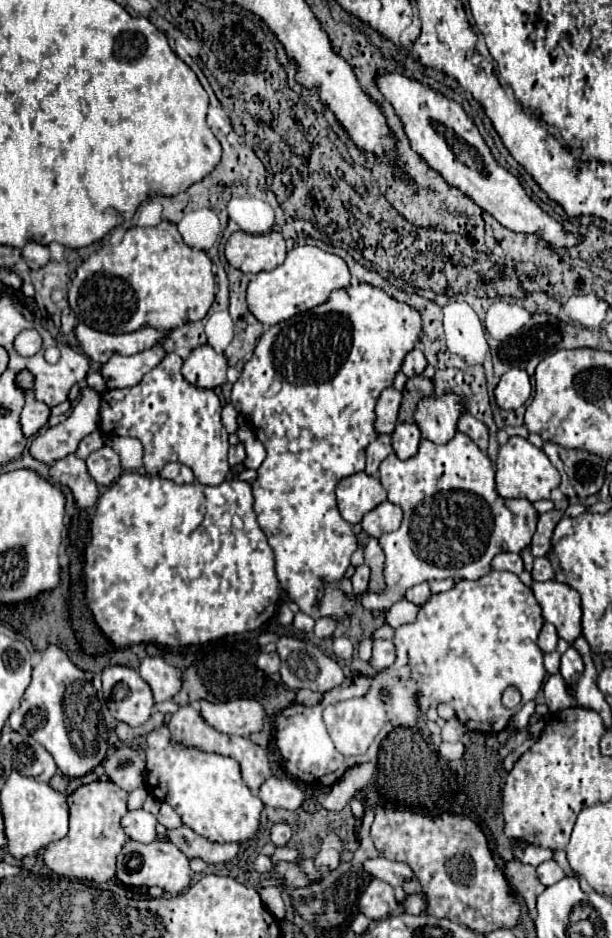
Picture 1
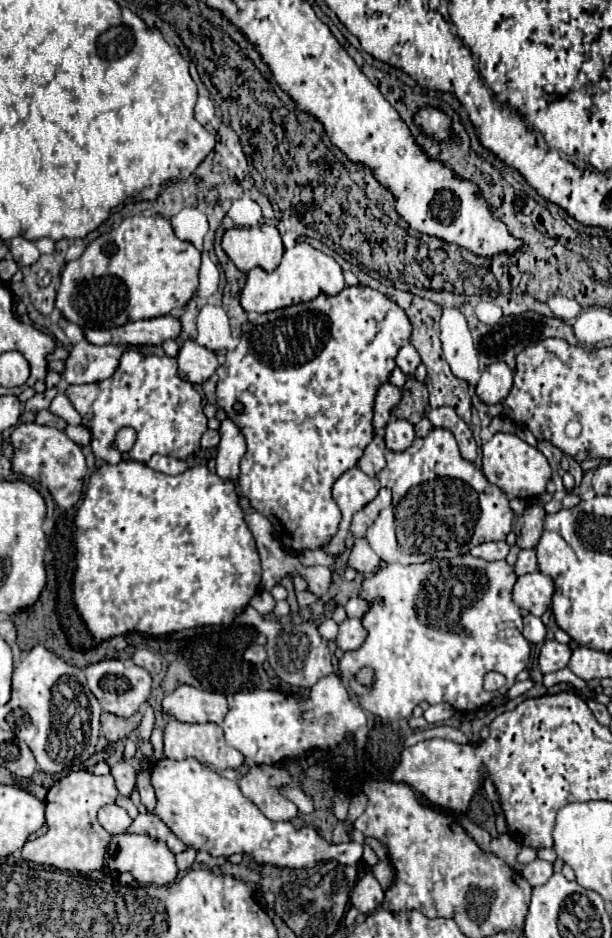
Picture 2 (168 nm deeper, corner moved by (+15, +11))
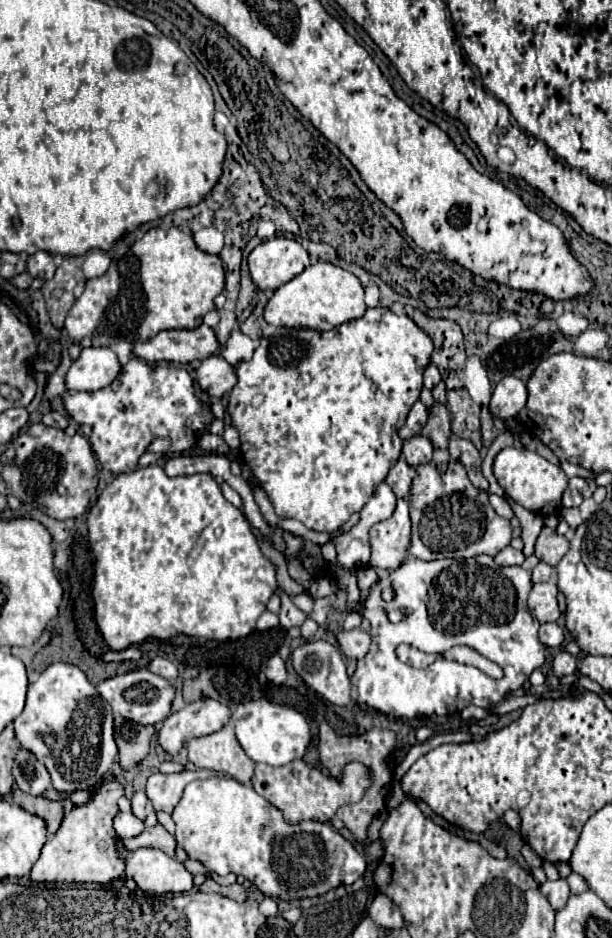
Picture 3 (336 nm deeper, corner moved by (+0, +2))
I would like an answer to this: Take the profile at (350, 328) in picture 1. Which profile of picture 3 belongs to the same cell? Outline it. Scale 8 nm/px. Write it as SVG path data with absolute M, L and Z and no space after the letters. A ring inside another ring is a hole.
M383 307L367 309L361 319L347 321L343 325L333 327L331 331L309 331L309 329L305 331L305 329L279 327L279 329L275 329L275 333L271 337L263 337L261 339L259 347L255 349L253 359L237 367L237 385L229 393L229 407L227 407L227 411L231 415L233 427L241 435L243 463L251 469L251 473L253 473L255 481L259 483L259 487L265 489L265 493L271 499L273 509L275 509L275 513L279 517L297 519L307 529L313 529L313 531L333 533L345 521L349 521L349 517L355 511L363 509L367 499L373 495L373 489L381 481L385 481L389 469L397 463L397 459L401 455L403 439L399 437L399 429L403 427L403 421L407 417L407 409L411 409L411 405L421 395L423 371L431 363L431 353L433 353L433 341L431 341L431 337L427 337L427 333L423 333L407 315L395 315L391 309L383 309ZM257 393L263 393L263 403L259 407L253 407L251 399Z

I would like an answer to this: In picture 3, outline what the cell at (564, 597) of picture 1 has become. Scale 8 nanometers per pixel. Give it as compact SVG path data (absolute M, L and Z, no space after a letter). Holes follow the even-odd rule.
M535 583L529 593L529 611L539 619L539 623L557 621L561 611L557 605L557 585L547 583Z

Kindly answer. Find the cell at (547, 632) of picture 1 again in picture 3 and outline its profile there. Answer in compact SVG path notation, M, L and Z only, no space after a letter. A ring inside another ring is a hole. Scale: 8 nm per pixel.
M543 623L539 629L539 641L547 647L559 647L563 643L563 629L557 623Z

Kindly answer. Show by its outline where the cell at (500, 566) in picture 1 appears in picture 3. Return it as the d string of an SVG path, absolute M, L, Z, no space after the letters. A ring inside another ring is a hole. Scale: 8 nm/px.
M505 547L495 555L497 565L521 565L525 561L525 555L513 547Z

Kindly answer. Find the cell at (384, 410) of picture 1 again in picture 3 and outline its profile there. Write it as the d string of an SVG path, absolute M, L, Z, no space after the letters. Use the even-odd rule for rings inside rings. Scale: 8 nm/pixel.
M417 401L417 403L411 407L409 415L407 415L407 421L405 421L403 429L401 429L401 437L403 437L403 439L411 439L411 437L419 435L421 427L427 423L427 417L429 417L427 407L425 407L421 401Z

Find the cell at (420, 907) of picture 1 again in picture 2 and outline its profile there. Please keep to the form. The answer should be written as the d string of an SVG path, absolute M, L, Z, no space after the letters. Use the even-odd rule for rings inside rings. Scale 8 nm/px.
M380 862L378 866L372 868L372 872L374 872L376 880L380 882L380 886L382 886L384 890L388 890L388 888L392 886L394 878L396 878L396 872L394 872L394 868L392 868L390 862Z

